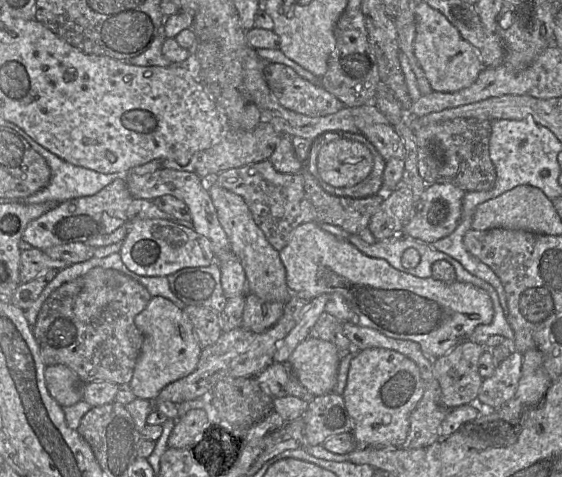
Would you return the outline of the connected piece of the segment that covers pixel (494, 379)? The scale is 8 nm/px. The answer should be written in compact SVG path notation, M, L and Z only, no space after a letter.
M513 351L496 366L490 377L483 379L477 400L491 408L498 408L508 401L517 389L522 362L523 354Z

